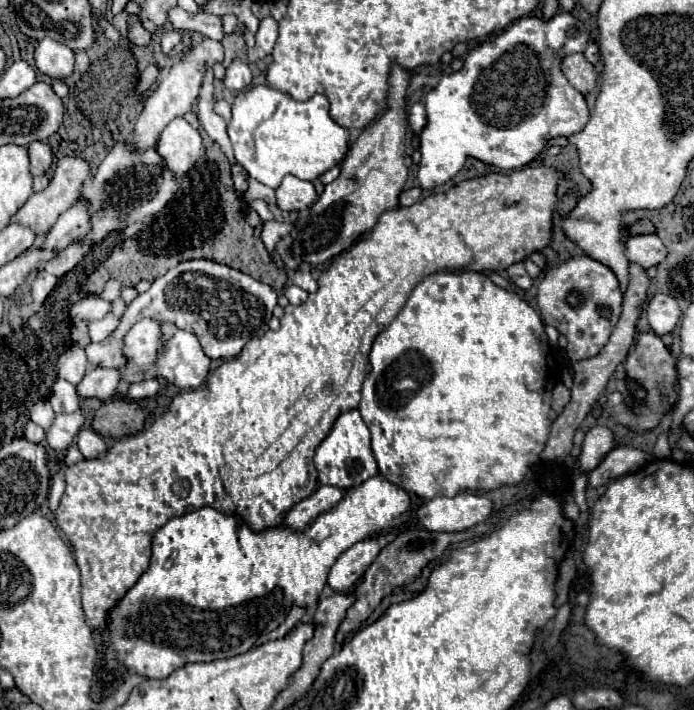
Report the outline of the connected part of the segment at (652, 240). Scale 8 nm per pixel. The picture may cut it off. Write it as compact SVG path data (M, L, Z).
M657 234L631 236L625 242L625 256L629 258L629 262L635 262L643 268L651 268L651 266L657 266L659 262L665 260L667 248Z

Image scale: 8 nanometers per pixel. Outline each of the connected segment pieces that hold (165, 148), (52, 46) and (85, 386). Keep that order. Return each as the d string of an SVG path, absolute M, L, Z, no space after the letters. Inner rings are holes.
M179 116L173 118L159 134L157 152L165 158L169 170L173 170L177 178L183 178L203 154L203 138L197 128Z
M43 38L37 42L35 52L35 70L49 78L65 80L73 72L73 52L61 42L53 42L51 38Z
M89 368L85 378L77 384L77 394L83 398L107 400L117 392L119 374L115 368Z

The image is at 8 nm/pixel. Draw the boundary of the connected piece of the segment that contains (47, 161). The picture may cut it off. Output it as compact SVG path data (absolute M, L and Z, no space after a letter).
M31 142L27 146L31 174L41 176L51 168L51 148L45 142Z

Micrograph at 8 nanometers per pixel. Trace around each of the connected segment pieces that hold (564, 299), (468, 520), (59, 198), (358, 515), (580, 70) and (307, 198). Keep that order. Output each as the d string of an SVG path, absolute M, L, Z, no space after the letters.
M573 256L557 266L545 266L545 276L539 282L537 304L543 324L555 326L567 336L567 356L571 362L593 358L609 342L609 336L619 320L623 292L617 276L605 264L589 256Z
M471 492L453 498L437 496L417 508L419 526L431 532L461 532L483 522L493 512L493 502Z
M61 158L61 160L57 160L49 186L41 192L33 192L31 198L11 218L11 222L21 222L21 224L33 228L37 234L47 232L53 226L53 222L57 222L59 214L63 214L65 210L69 210L75 204L75 200L79 198L79 188L89 176L91 176L91 166L83 158Z
M383 474L365 480L357 488L349 488L341 502L327 512L321 512L307 530L293 530L289 526L273 526L265 530L251 530L233 514L223 514L215 508L199 508L185 516L171 518L153 534L151 564L125 596L109 610L107 616L107 648L105 672L101 674L101 688L121 680L129 672L145 678L167 678L173 670L187 662L213 662L219 658L239 656L251 650L259 636L277 630L293 606L309 608L325 586L329 568L353 544L377 538L395 530L409 520L411 496L403 486L389 482Z
M567 54L561 58L561 72L573 88L581 94L589 94L597 84L597 74L583 54Z
M285 176L281 186L275 190L275 198L277 198L277 206L285 212L291 210L305 210L311 206L311 202L315 200L315 188L311 182L299 180L295 176Z

